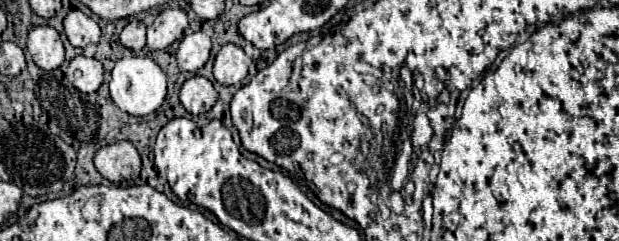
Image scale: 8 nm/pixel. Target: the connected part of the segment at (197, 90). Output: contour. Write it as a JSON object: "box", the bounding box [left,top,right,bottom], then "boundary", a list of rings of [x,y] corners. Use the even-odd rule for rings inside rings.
{"box":[180,76,218,116],"boundary":[[[194,76],[186,80],[180,90],[180,102],[186,108],[186,112],[192,116],[206,114],[214,106],[216,98],[218,98],[218,92],[214,90],[212,82],[204,76]]]}

